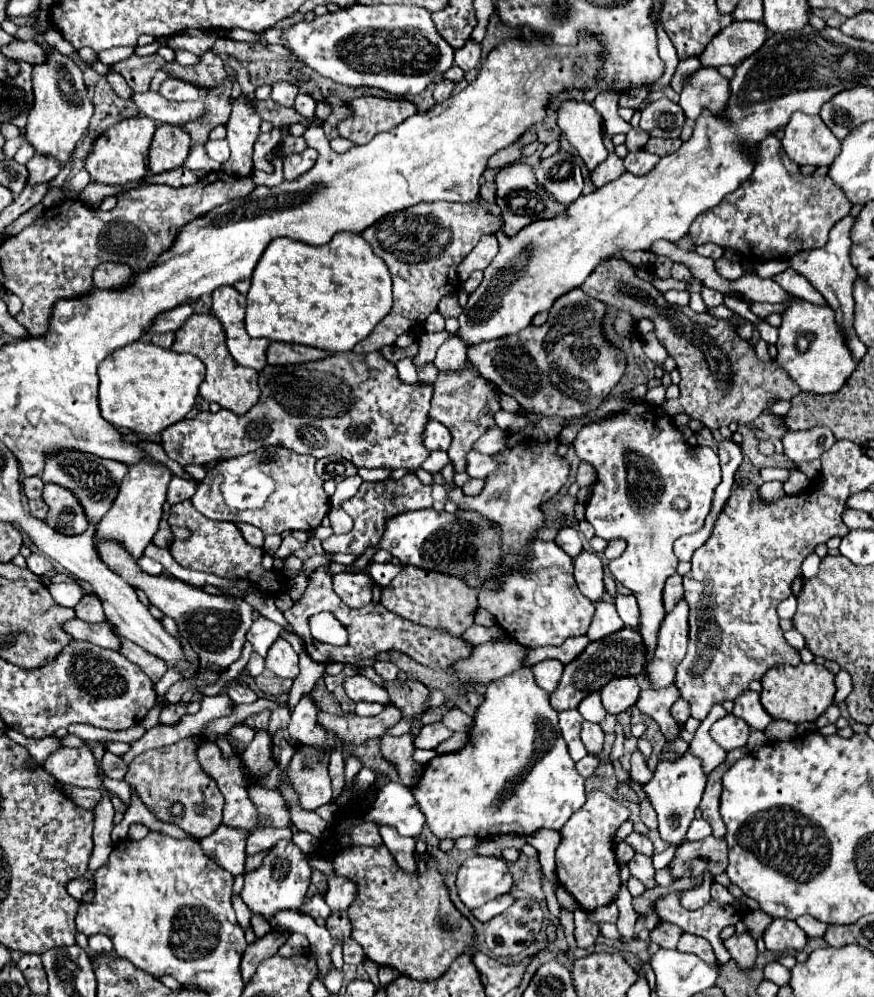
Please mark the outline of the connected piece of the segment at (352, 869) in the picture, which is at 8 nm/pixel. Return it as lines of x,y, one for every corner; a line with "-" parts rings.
352,845
346,851
340,851
332,859
334,875
346,877
358,887
358,895
348,907
348,917
352,921
352,939
358,941
370,961
376,965
388,965
398,969
402,975
416,981
432,981
448,971
452,961
466,951
474,939
476,931
472,923
458,913
454,903
450,901
448,887
444,885
444,877
436,867
426,867
424,873
406,873
386,847
360,847

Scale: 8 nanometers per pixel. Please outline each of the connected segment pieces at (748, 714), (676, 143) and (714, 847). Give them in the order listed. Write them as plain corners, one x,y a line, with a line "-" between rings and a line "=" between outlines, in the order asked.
744,691
734,699
734,711
736,717
744,719
752,729
760,729
764,731
768,727
768,723
772,721
772,717
764,711
762,703
760,703
760,695
756,691
=
650,139
644,149
654,155
668,155
674,153
680,145
682,145
680,139
=
706,837
706,839
700,839
700,841
686,841
678,847
672,863
674,867
674,877
702,877
706,871
710,873
712,877
712,883
714,883
714,877
724,873
726,871
726,865
728,865
728,847
726,847
726,841
724,839
716,839
716,837

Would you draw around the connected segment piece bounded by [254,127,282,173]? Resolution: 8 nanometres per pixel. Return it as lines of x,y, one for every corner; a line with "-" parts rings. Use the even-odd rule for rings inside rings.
274,127
270,133
260,133
254,143
254,169
272,173
270,163
266,163
266,153
272,151
282,141
282,131

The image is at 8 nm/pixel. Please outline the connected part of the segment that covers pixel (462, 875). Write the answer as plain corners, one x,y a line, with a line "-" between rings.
482,855
466,859
456,877
458,895
468,909
476,909
486,901
508,893
512,883
514,881
504,859

